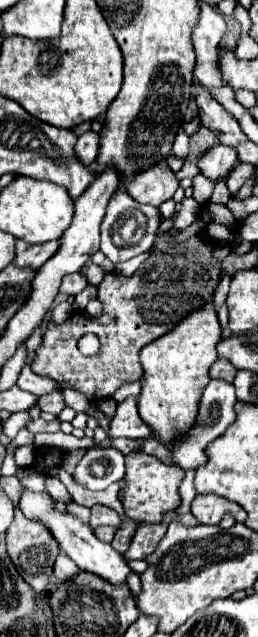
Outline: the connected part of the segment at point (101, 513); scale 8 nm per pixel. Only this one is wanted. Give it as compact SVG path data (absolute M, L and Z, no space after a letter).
M94 505L90 511L92 511L92 517L90 517L90 527L92 529L100 527L100 525L110 525L110 527L118 529L122 525L120 515L106 505Z

